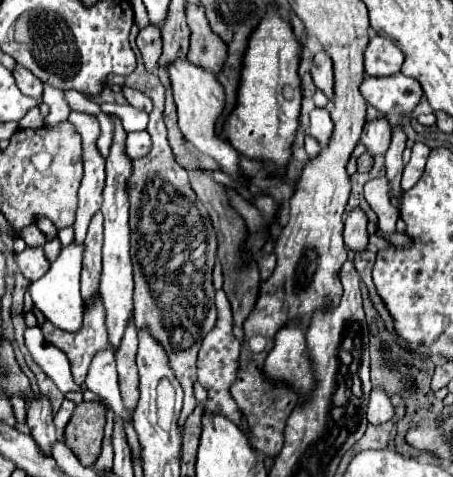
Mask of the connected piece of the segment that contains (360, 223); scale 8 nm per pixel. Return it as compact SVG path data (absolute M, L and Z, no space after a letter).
M356 207L348 213L346 223L344 223L344 243L352 251L362 251L368 247L368 231L366 231L366 213Z

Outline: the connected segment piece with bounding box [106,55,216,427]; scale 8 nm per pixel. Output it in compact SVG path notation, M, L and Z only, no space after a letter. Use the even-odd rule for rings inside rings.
M138 55L138 67L130 75L109 75L106 84L128 86L142 91L148 95L154 103L154 109L149 114L148 133L152 135L152 151L134 161L134 179L130 179L130 229L132 229L132 263L134 263L134 313L136 313L136 327L140 329L150 327L150 333L166 347L170 365L174 367L174 373L184 389L184 407L180 415L180 427L184 425L184 419L192 413L196 407L196 399L192 395L192 385L196 381L196 355L202 339L216 323L216 307L214 307L214 287L212 287L212 269L216 261L216 233L210 223L210 217L204 217L204 207L198 201L196 193L190 187L188 173L184 167L180 167L174 159L174 153L166 139L166 125L164 114L164 87L158 79L158 75L148 73L142 65L142 59ZM170 225L176 233L176 241L170 241Z

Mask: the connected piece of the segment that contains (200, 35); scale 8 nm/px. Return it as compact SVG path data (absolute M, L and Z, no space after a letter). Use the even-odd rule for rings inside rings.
M188 3L186 7L186 19L192 33L188 61L206 71L220 73L226 59L226 43L210 29L204 9L200 5Z

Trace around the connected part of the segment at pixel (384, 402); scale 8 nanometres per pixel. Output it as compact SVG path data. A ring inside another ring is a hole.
M374 389L370 395L370 405L368 405L368 421L374 425L380 425L392 419L394 419L394 407L390 399L386 397L384 391Z

